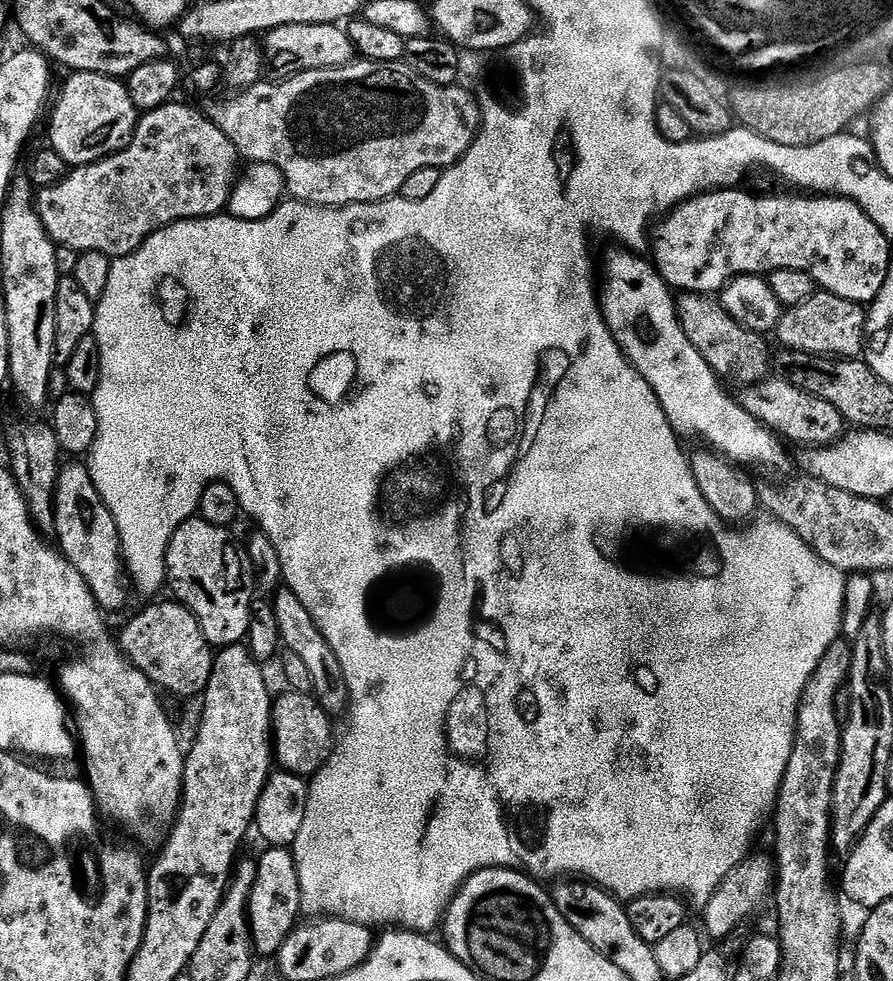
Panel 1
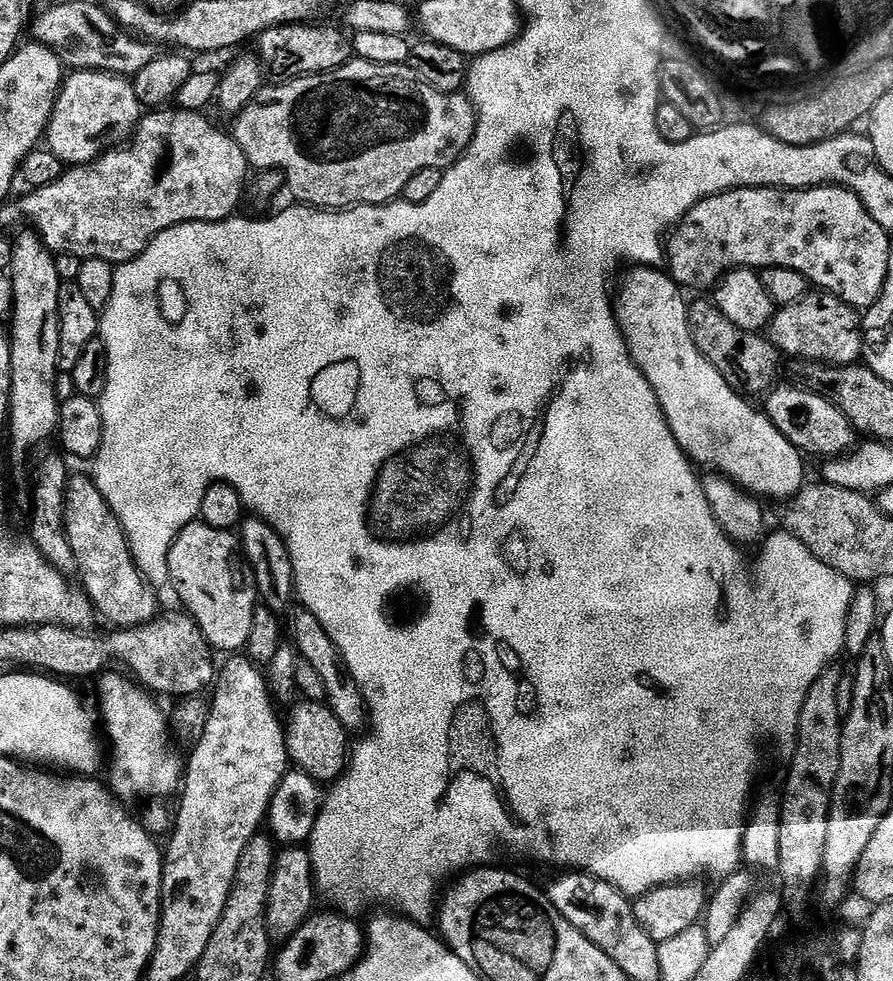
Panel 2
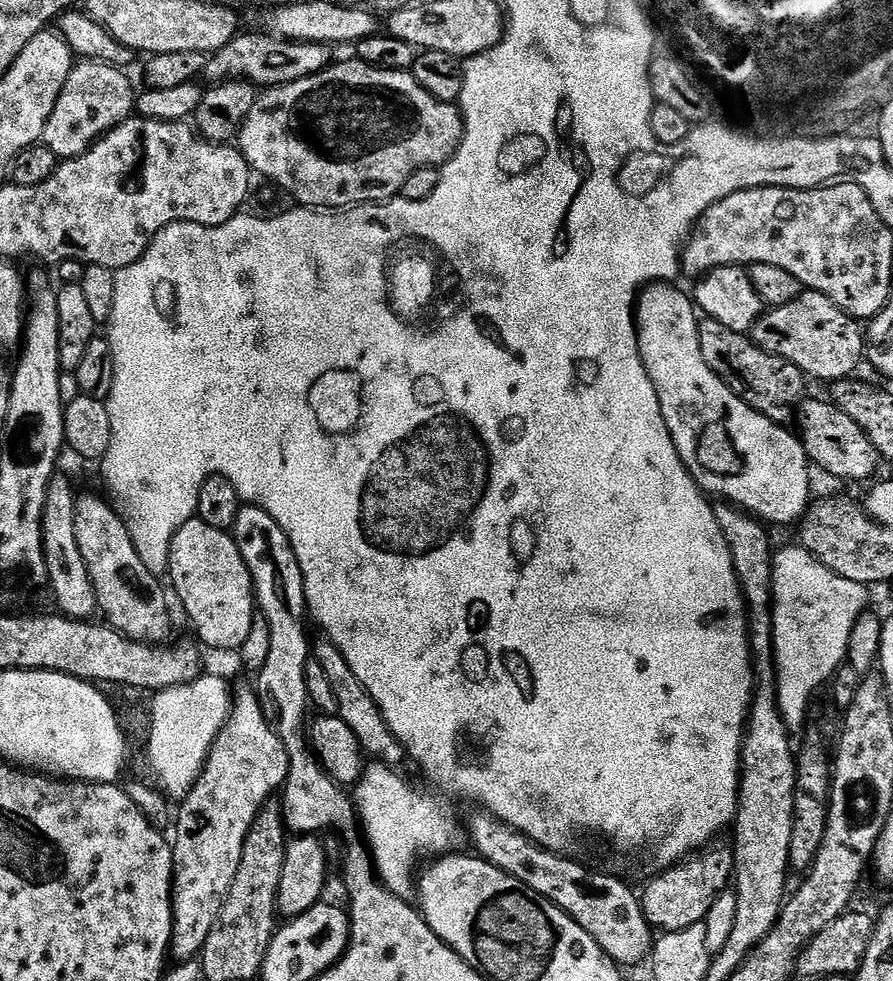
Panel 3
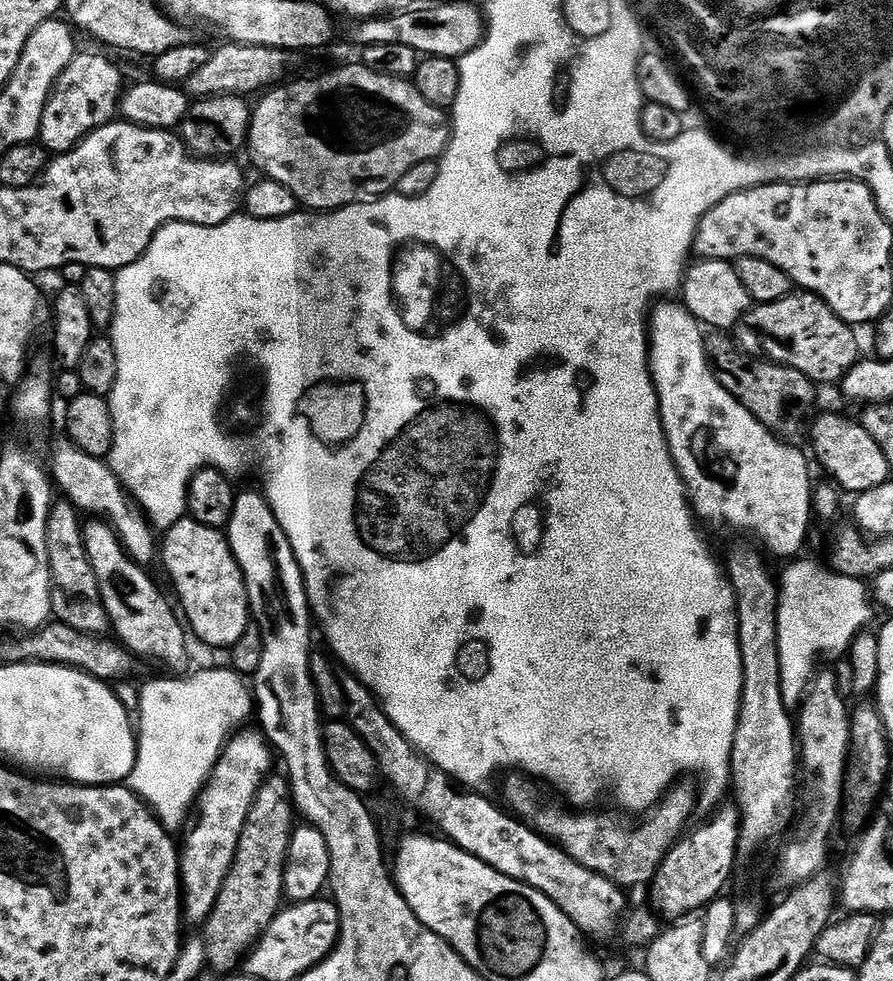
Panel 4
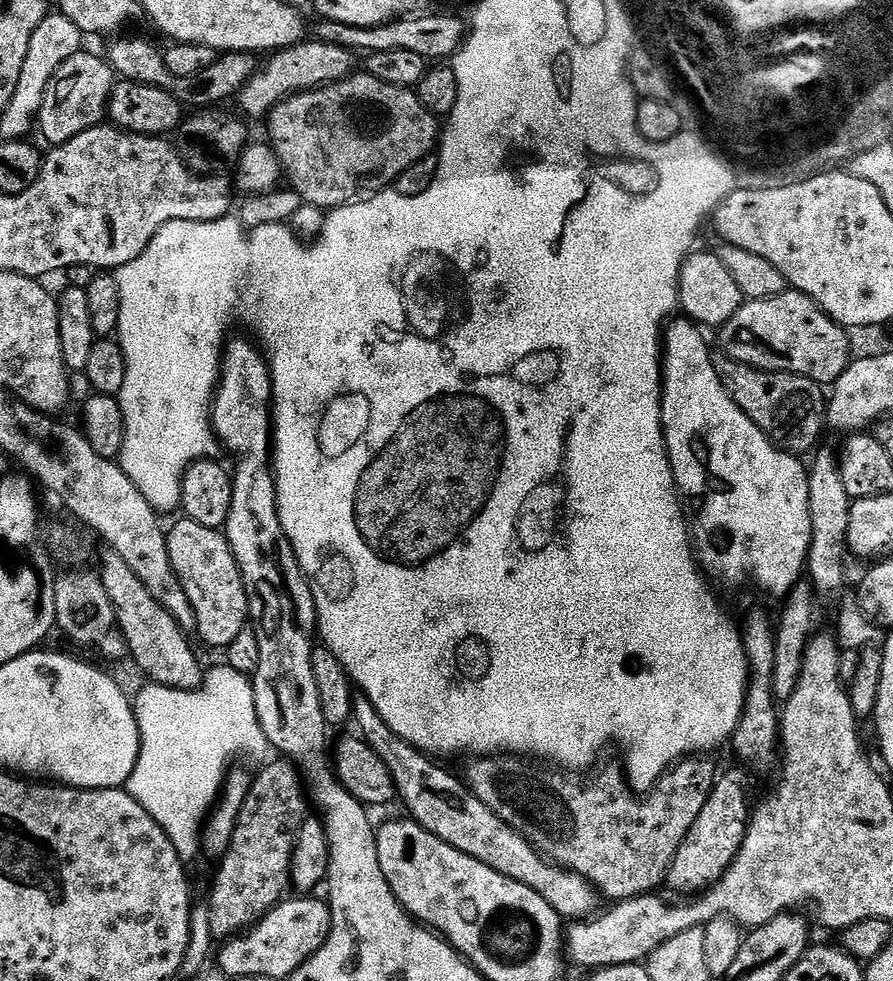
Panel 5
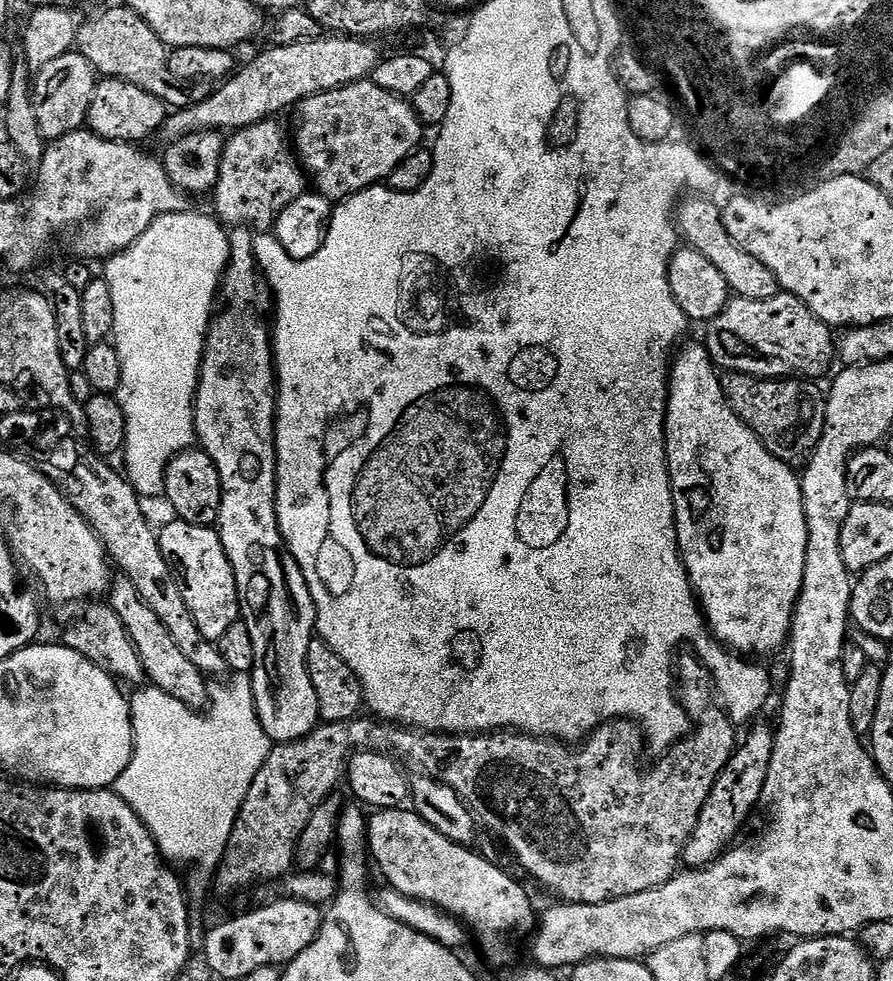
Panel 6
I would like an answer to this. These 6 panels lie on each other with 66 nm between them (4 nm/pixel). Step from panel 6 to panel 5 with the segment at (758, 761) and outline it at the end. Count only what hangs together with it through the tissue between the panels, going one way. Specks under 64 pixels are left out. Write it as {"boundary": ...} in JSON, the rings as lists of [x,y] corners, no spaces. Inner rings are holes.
{"boundary":[[[740,768],[721,771],[717,775],[716,785],[706,798],[706,806],[702,806],[702,814],[698,814],[694,826],[690,826],[690,834],[686,834],[682,846],[678,846],[666,881],[667,887],[672,887],[676,894],[699,894],[705,888],[711,888],[734,862],[750,823],[748,788],[744,785],[749,773]]]}

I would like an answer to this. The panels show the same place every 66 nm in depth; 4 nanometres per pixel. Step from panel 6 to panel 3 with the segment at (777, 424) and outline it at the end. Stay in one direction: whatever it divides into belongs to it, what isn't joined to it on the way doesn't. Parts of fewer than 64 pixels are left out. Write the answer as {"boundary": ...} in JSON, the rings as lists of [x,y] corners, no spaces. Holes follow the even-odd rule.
{"boundary":[[[704,318],[700,320],[700,333],[698,334],[698,346],[702,346],[702,358],[706,358],[706,366],[746,402],[758,414],[770,418],[775,424],[785,426],[793,423],[794,413],[797,411],[801,400],[805,399],[804,383],[806,377],[794,362],[786,362],[786,358],[770,354],[759,348],[752,341],[751,335],[734,330],[726,330],[722,322]]]}

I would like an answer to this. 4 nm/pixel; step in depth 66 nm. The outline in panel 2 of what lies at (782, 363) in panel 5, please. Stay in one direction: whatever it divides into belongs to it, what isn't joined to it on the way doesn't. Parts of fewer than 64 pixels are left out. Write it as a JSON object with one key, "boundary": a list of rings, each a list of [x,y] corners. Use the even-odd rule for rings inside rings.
{"boundary":[[[823,290],[813,291],[797,304],[779,309],[768,325],[766,335],[785,357],[817,360],[823,366],[855,365],[864,351],[861,313]]]}

